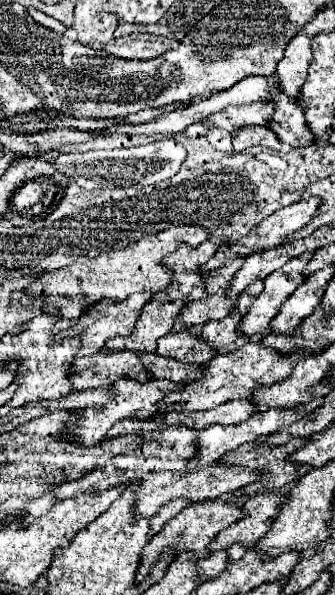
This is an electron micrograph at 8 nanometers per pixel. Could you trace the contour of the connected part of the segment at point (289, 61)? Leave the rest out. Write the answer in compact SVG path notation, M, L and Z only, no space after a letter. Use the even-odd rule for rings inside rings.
M300 31L286 45L284 57L282 57L282 61L278 63L278 69L276 69L282 93L288 93L288 95L300 93L300 87L304 85L308 76L310 61L312 61L310 39L304 31Z

